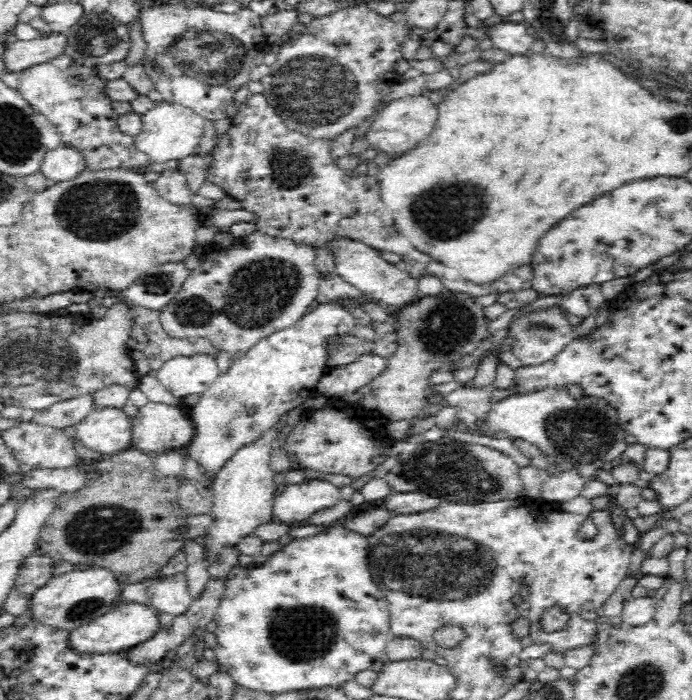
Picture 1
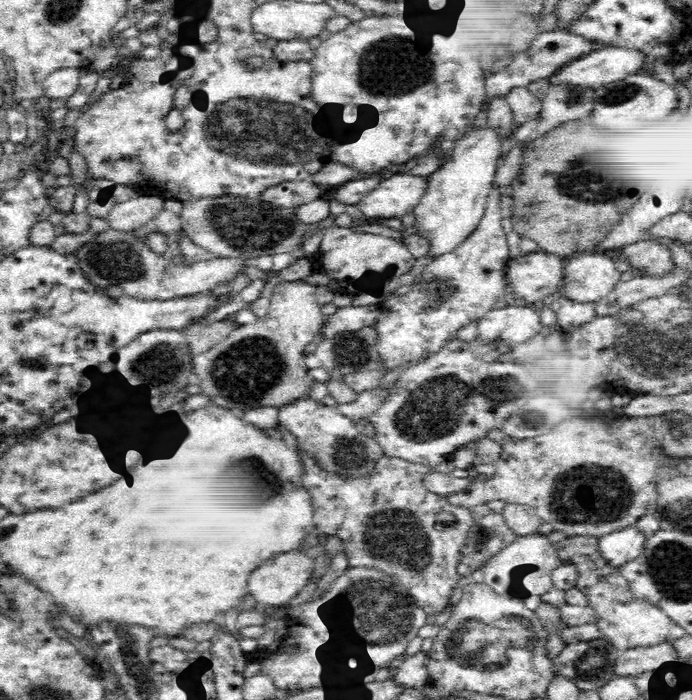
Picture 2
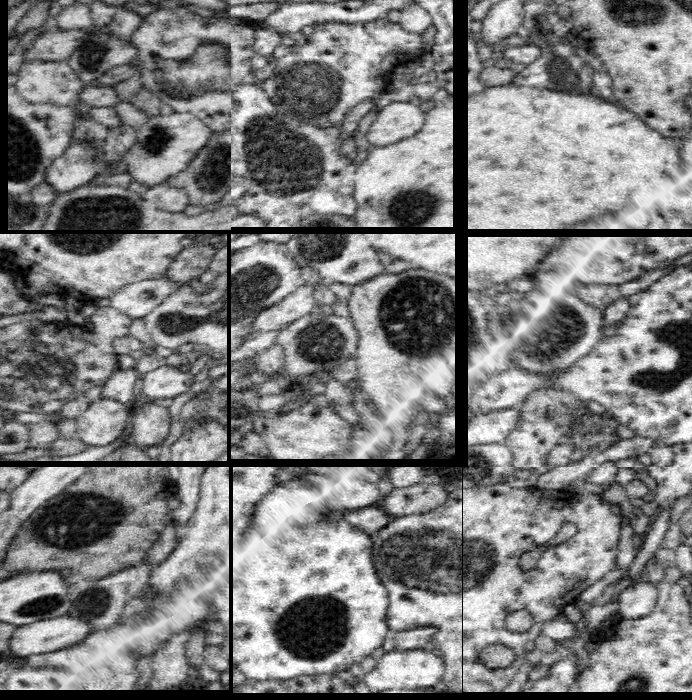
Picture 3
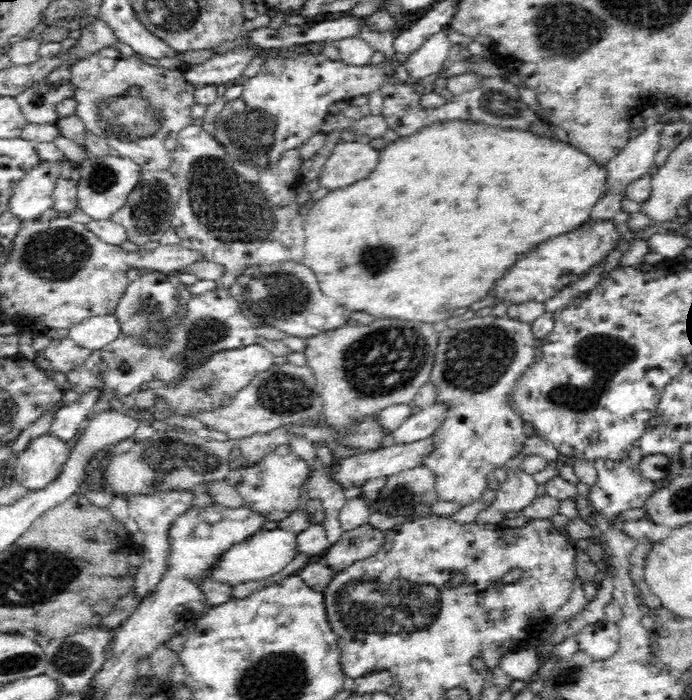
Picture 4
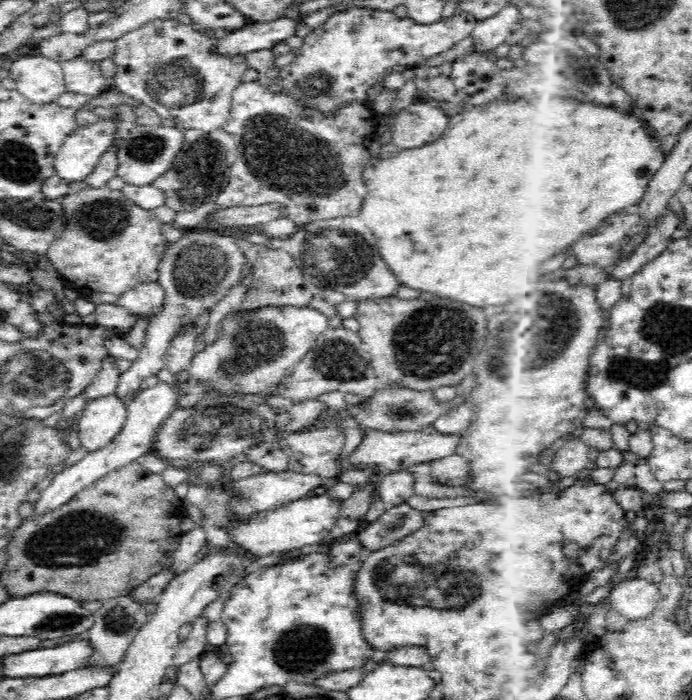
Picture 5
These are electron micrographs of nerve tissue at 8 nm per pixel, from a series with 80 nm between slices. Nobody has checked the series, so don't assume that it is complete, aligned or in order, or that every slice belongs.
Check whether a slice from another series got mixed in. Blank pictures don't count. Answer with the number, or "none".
none

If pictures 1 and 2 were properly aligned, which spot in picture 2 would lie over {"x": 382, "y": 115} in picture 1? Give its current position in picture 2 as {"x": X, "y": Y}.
{"x": 305, "y": 584}

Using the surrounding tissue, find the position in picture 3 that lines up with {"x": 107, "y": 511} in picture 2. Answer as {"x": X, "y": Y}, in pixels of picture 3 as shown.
{"x": 579, "y": 190}

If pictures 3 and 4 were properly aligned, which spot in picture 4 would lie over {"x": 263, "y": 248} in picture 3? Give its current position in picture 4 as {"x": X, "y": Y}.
{"x": 213, "y": 296}

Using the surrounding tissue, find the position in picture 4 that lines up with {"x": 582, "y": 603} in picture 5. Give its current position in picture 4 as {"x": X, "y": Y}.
{"x": 544, "y": 643}

